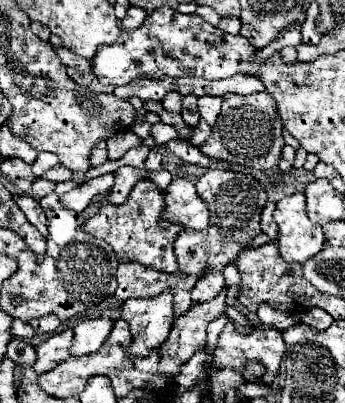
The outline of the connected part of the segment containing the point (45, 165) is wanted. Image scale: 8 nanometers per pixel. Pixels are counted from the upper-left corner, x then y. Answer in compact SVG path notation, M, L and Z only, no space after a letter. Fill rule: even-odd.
M41 152L39 158L33 162L33 174L35 174L37 178L41 178L49 168L53 168L53 166L58 163L60 162L57 160L57 156L53 156L53 154L49 154L49 152Z

